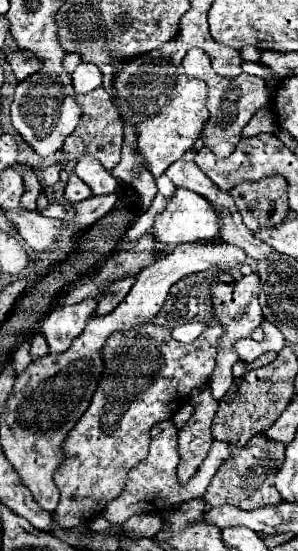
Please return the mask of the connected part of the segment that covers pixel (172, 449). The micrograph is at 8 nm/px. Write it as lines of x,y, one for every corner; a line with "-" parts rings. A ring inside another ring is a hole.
164,420
160,424
156,424
152,428
152,448
150,454
146,456
146,460
142,460
140,464
136,464
130,472
128,472
128,482
124,486
124,492
112,500
106,508
104,508
104,516
112,526
122,526
130,516
140,514
140,512
154,512
154,514
162,514
166,510
170,510
168,506
178,506
180,502
186,502
190,498
202,496
212,480
212,476
216,474
216,470
224,464
224,460
230,458
230,446
226,442
214,442
208,454
208,460
202,462
200,470
194,474
194,478
190,478
190,482
186,486
178,484
176,478
176,466
178,466
178,428
174,426
172,420

